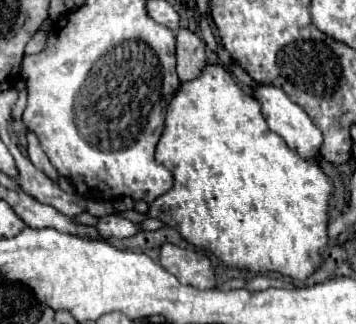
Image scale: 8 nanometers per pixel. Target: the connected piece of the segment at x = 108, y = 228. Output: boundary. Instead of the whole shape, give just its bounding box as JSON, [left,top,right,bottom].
[97,214,141,238]

